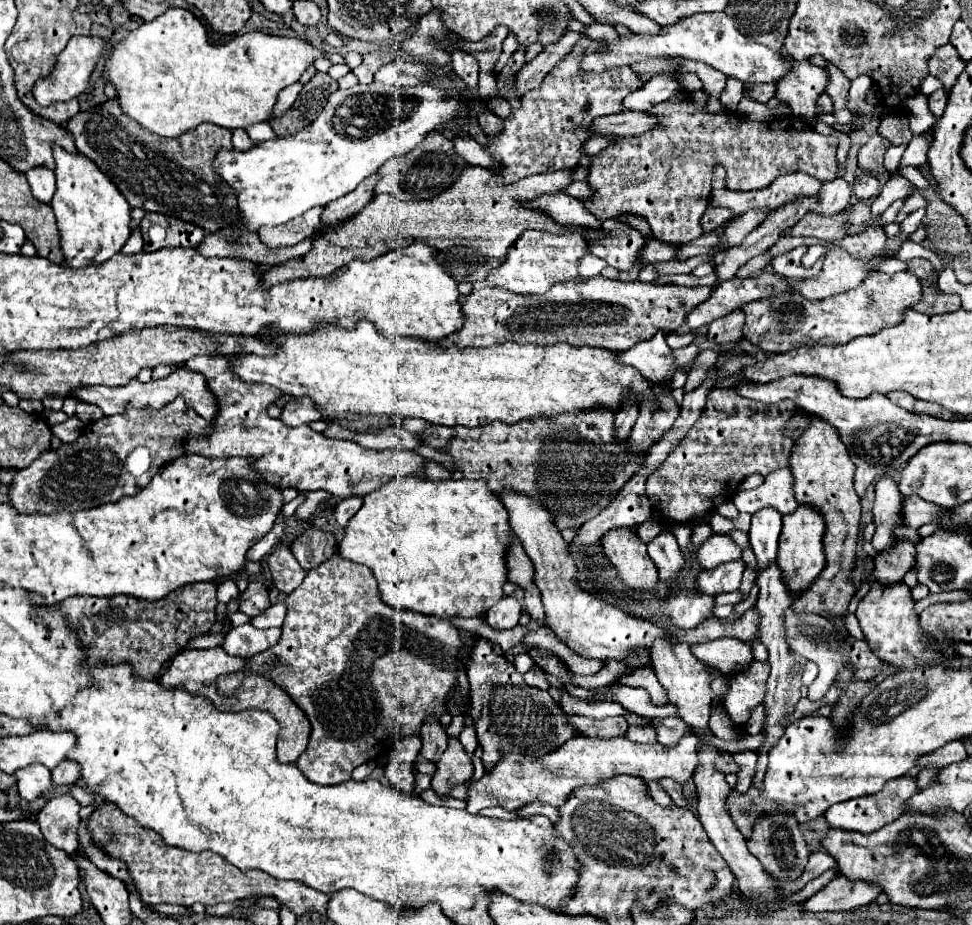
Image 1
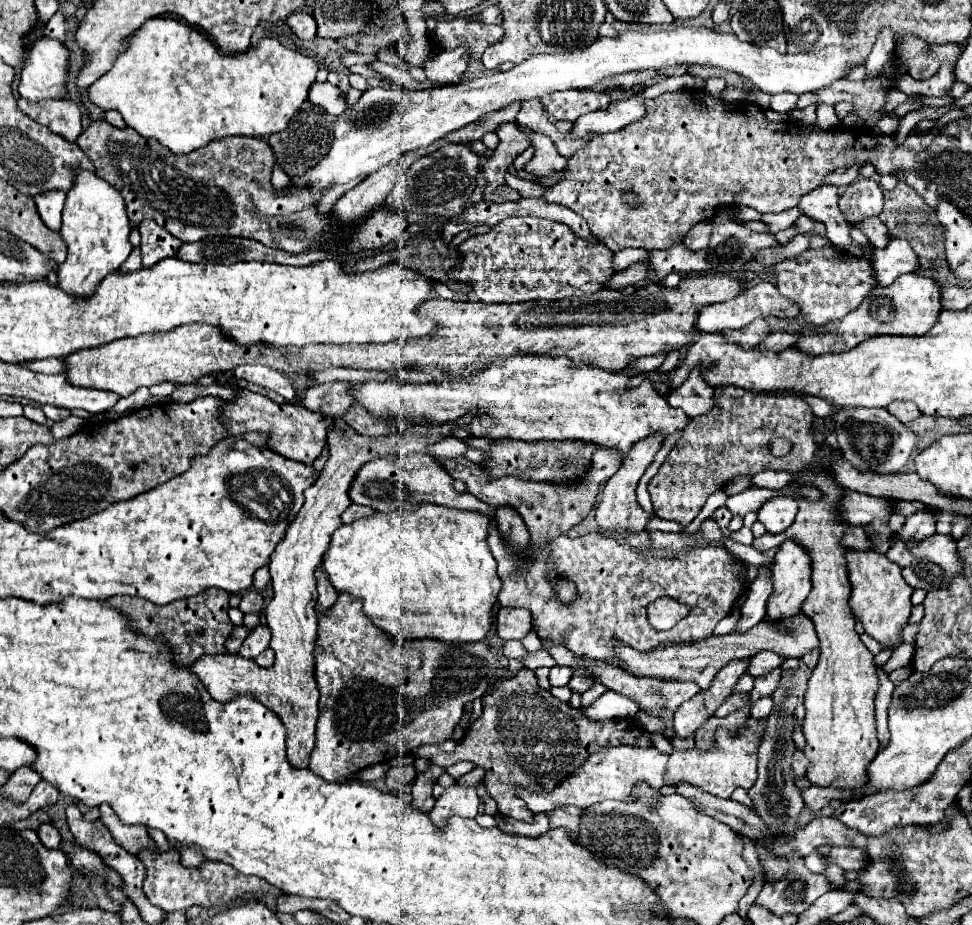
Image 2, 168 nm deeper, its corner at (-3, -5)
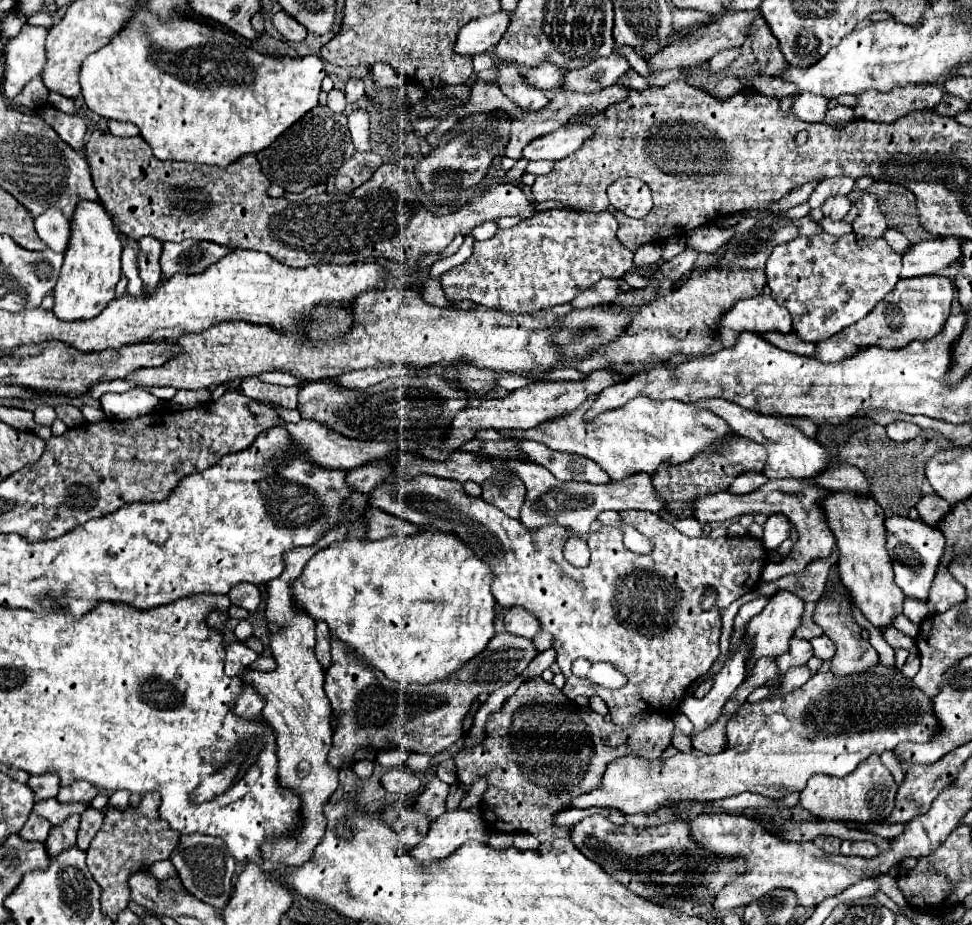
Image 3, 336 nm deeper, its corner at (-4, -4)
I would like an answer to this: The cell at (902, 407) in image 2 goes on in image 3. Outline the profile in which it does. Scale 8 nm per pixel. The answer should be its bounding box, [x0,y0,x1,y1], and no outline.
[886,421,920,441]

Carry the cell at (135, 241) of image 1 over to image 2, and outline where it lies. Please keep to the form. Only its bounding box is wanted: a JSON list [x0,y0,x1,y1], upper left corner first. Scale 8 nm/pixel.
[121,248,141,272]

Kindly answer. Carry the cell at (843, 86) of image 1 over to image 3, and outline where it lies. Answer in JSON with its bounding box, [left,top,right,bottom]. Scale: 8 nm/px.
[824,105,854,127]

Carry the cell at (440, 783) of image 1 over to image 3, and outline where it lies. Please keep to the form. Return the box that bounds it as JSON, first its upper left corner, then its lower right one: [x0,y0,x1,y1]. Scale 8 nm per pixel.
[410,807,488,863]

